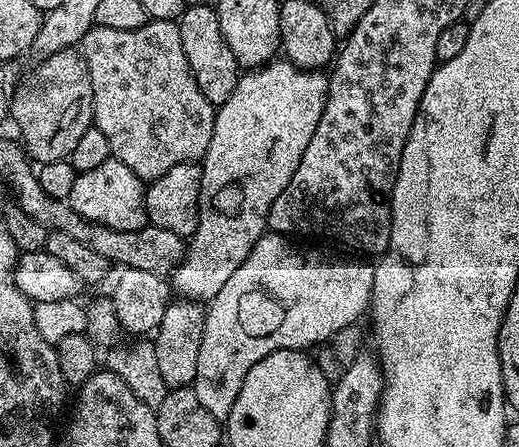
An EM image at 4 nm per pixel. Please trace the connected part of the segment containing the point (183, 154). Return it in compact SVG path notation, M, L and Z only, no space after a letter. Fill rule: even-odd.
M147 21L144 27L136 27L136 31L116 31L116 27L100 27L95 25L84 35L80 46L80 56L86 62L88 75L92 79L92 103L94 104L94 119L92 124L108 138L108 147L113 160L124 163L128 171L132 171L143 183L155 181L168 167L174 167L185 161L197 162L208 151L208 143L212 143L212 127L216 107L198 89L196 79L188 67L188 59L184 55L184 47L180 44L180 31L177 21Z

